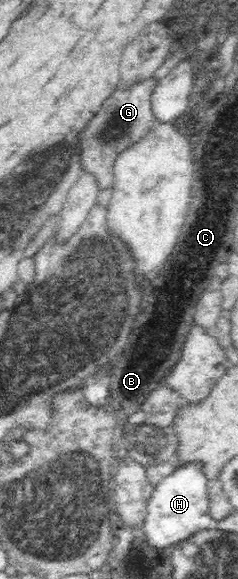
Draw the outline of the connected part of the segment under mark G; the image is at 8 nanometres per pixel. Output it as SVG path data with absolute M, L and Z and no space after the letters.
M151 77L130 86L120 85L105 101L98 118L90 122L90 130L86 130L86 138L82 138L82 156L84 156L84 164L96 173L96 179L102 184L112 182L112 172L114 172L118 151L130 141L135 141L156 122L157 116L154 114L152 96L157 84L158 80Z

